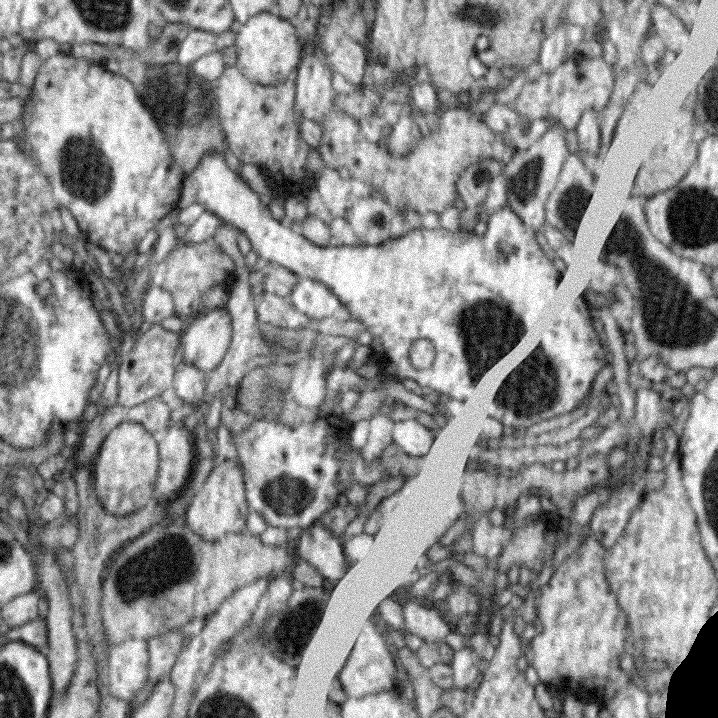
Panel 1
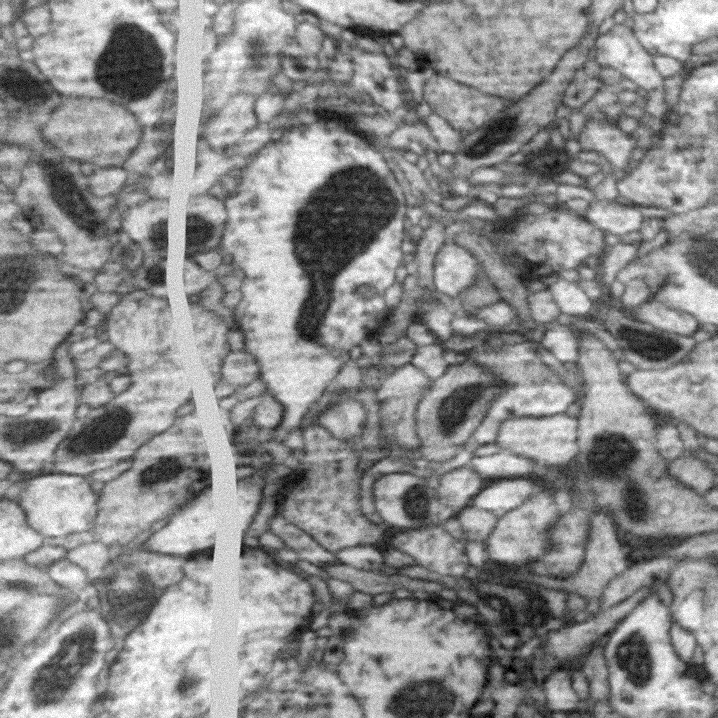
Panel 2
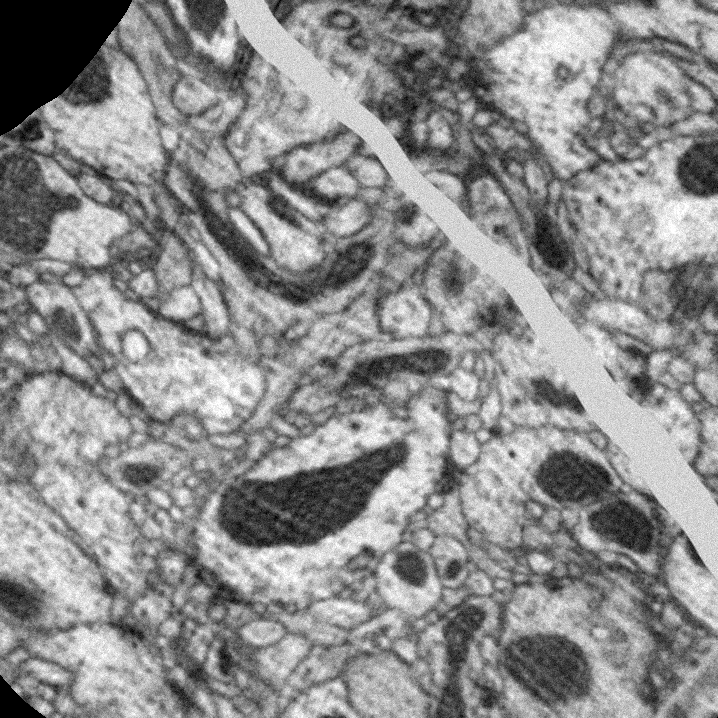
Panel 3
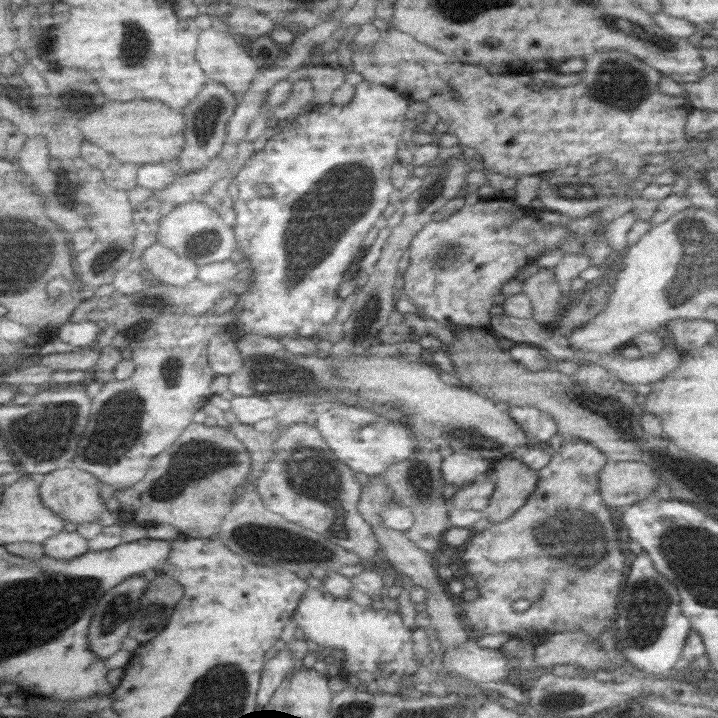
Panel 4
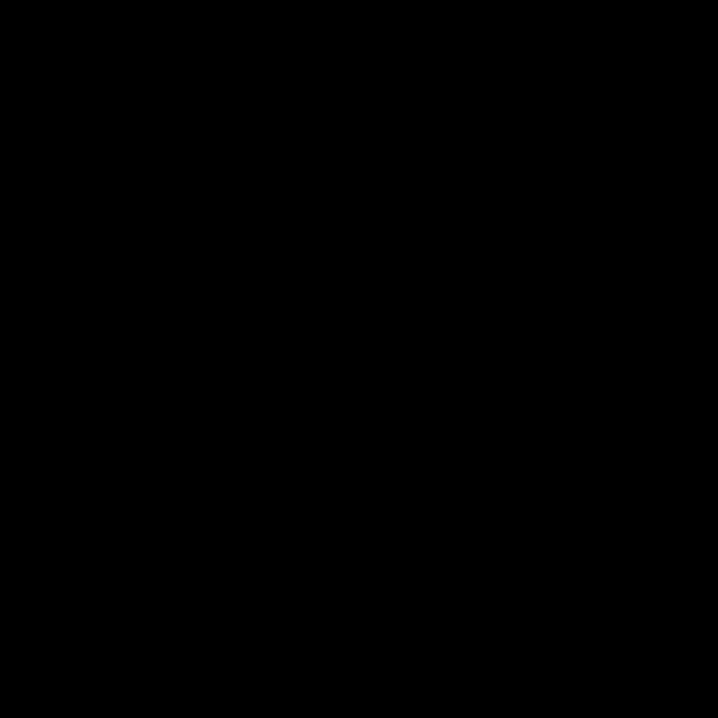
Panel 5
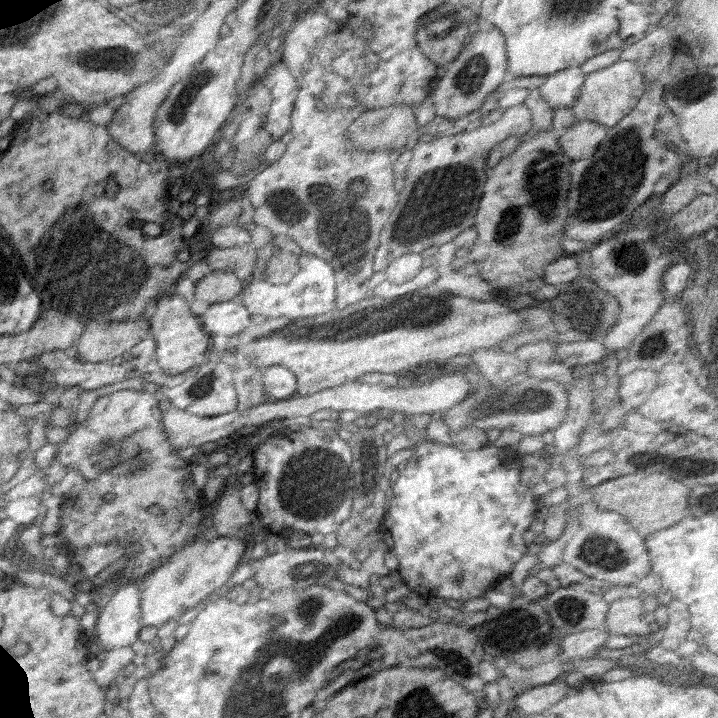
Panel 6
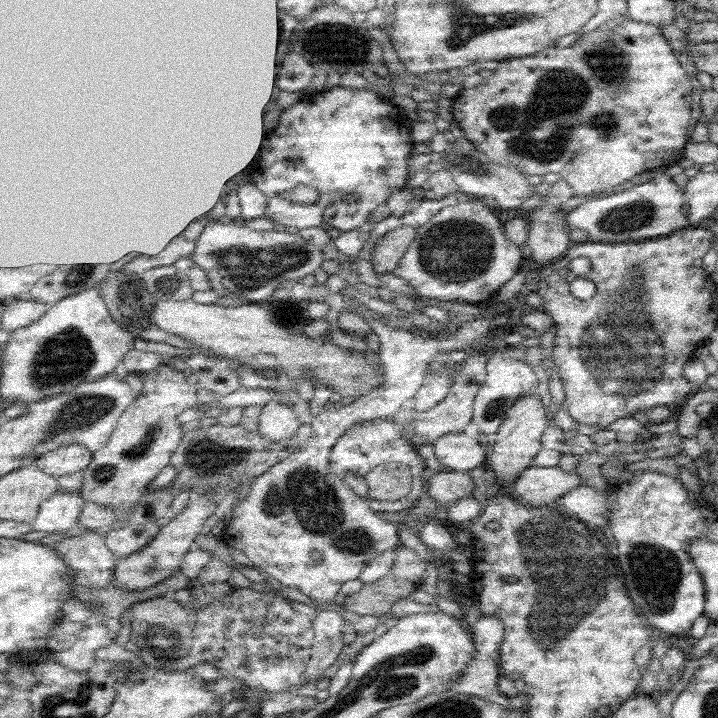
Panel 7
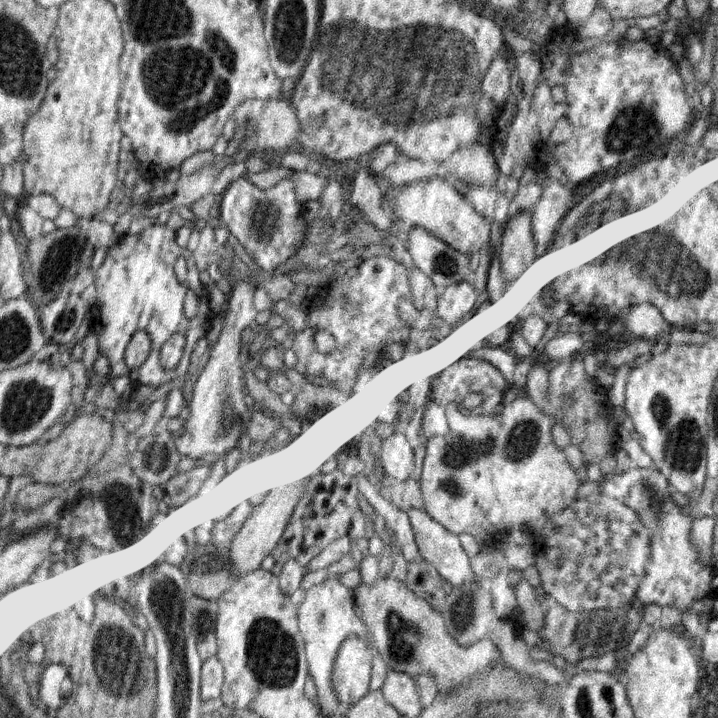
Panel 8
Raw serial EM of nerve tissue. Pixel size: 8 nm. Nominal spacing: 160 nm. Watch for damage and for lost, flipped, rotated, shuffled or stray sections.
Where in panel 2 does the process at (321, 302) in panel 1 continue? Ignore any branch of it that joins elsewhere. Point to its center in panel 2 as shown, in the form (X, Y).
(346, 418)

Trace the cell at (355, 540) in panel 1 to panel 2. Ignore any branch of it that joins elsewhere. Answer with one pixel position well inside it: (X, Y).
(572, 300)

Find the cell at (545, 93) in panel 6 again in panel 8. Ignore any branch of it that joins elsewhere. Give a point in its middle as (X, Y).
(400, 688)

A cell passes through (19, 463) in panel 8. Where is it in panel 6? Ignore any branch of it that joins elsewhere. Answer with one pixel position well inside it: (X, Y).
(650, 502)

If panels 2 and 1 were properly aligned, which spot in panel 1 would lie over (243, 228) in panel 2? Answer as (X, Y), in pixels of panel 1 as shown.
(510, 247)

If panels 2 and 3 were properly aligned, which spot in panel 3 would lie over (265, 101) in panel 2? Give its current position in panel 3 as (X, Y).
(275, 633)

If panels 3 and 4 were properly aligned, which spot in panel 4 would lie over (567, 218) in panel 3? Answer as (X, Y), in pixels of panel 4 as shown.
(279, 564)

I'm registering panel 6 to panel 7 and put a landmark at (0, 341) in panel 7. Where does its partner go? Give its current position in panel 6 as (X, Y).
(703, 238)

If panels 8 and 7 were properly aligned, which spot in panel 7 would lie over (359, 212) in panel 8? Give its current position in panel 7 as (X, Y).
(496, 331)

